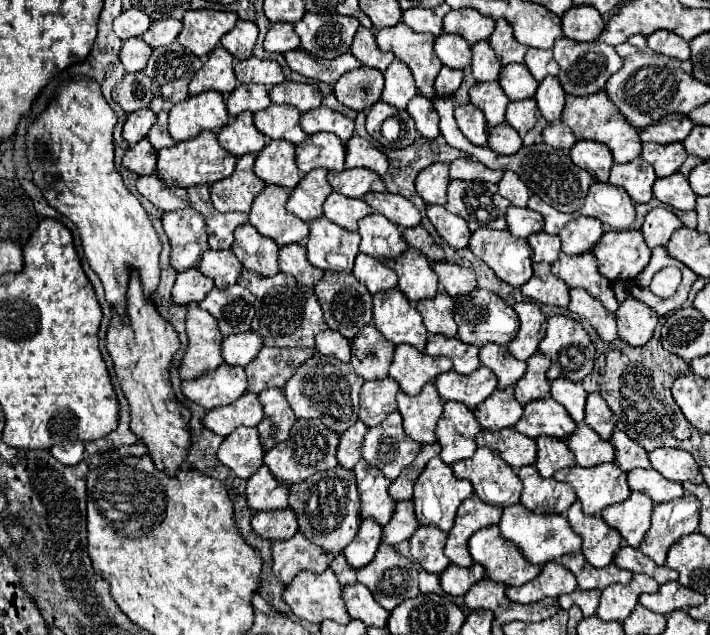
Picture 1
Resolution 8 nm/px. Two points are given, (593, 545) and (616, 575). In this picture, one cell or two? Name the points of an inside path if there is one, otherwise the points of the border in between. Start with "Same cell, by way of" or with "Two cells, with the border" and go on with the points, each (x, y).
Two cells, with the border (581, 552), (584, 554), (584, 557), (592, 565), (594, 565), (594, 567), (602, 568), (606, 565), (610, 565), (610, 563), (613, 562)

